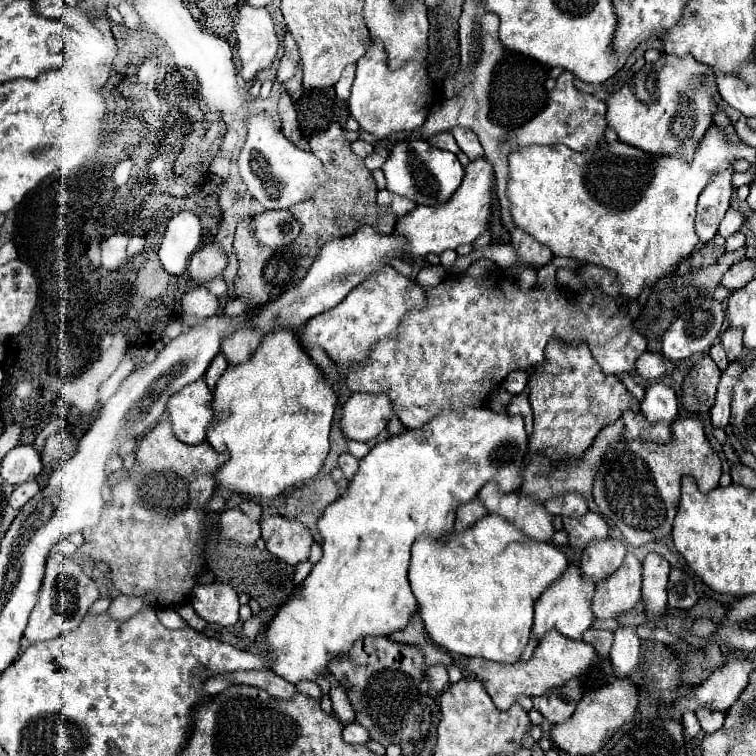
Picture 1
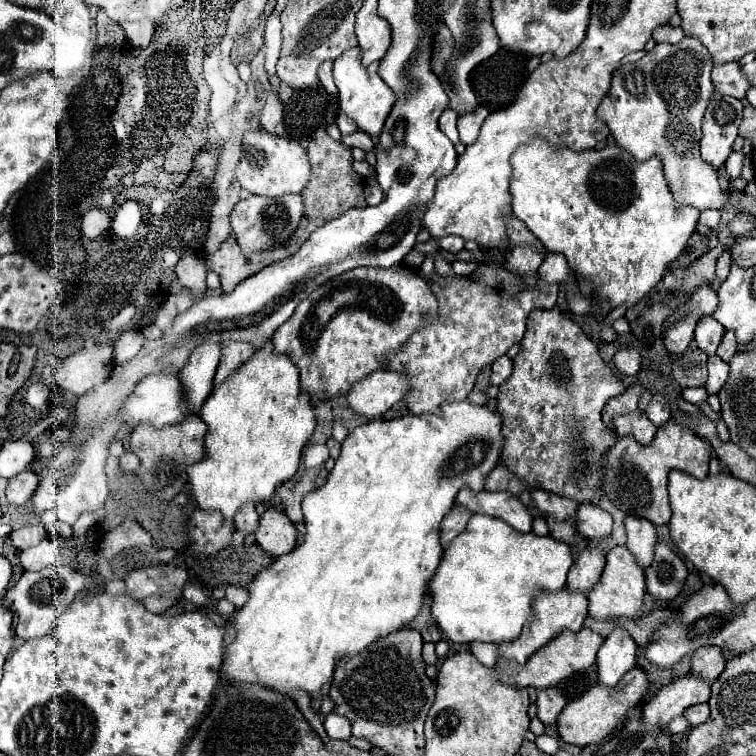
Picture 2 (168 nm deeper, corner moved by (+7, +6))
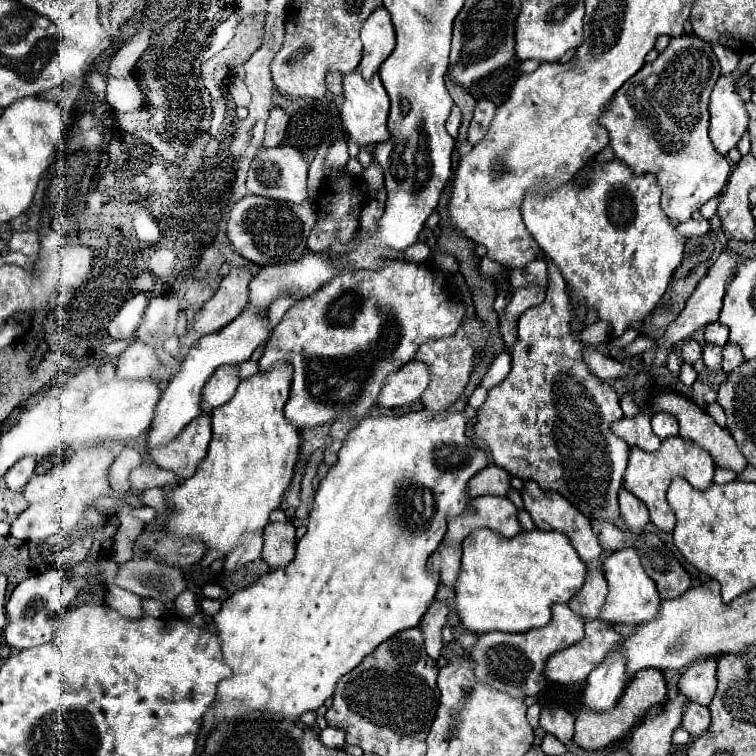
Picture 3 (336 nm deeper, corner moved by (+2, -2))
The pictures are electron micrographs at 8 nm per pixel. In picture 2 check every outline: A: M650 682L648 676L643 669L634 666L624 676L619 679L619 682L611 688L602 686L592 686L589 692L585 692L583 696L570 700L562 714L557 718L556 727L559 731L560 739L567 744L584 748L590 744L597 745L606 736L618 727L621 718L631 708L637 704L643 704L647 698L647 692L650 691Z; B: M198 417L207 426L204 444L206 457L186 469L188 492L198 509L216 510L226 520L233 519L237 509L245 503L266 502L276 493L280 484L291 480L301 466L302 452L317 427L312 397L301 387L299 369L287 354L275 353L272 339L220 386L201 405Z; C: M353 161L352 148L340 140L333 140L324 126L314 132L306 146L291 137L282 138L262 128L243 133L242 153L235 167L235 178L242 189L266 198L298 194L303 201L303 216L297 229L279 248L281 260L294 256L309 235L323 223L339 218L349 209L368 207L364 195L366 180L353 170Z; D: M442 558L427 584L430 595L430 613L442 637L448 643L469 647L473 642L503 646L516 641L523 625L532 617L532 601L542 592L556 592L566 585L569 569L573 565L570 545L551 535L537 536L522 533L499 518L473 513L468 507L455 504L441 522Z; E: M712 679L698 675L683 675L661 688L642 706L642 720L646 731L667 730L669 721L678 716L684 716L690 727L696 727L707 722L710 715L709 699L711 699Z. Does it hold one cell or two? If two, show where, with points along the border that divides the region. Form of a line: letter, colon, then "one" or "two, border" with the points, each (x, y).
A: one
B: one
C: two, border (306, 145), (310, 161), (310, 176), (300, 194)
D: two, border (473, 513), (467, 521), (464, 530), (445, 549)
E: two, border (707, 703), (693, 704), (682, 715)

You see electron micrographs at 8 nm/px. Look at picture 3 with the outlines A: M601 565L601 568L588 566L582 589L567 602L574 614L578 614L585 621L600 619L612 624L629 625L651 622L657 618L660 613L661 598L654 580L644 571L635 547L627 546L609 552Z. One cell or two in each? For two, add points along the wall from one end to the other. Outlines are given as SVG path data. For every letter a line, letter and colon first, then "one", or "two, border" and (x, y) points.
A: two, border (601, 568), (606, 582), (606, 595), (598, 612), (599, 618)

